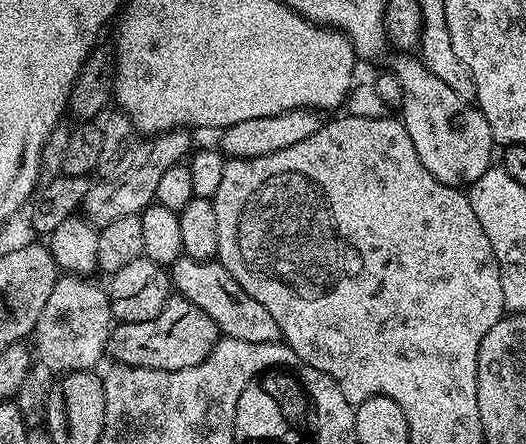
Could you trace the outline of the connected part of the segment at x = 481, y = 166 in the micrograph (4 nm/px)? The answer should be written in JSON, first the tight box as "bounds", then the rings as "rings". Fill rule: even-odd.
{"bounds":[393,55,497,187],"rings":[[[411,55],[396,58],[393,71],[403,88],[401,120],[413,139],[413,147],[417,147],[417,155],[421,155],[421,163],[441,183],[469,187],[493,165],[491,148],[496,148],[497,142],[491,136],[489,123],[472,102],[461,99],[426,69],[422,60]]]}

